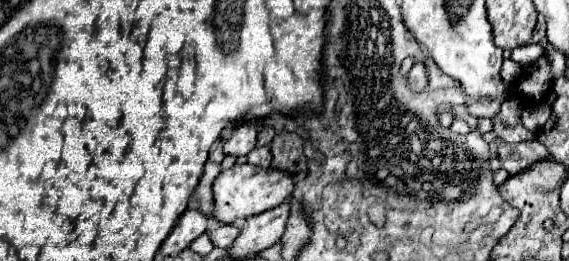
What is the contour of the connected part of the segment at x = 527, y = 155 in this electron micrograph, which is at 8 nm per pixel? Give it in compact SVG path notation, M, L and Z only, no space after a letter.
M526 140L526 142L518 142L518 144L502 144L498 148L498 160L500 166L504 170L508 170L508 174L518 174L524 168L528 168L530 164L548 158L548 150L538 142L538 140Z

